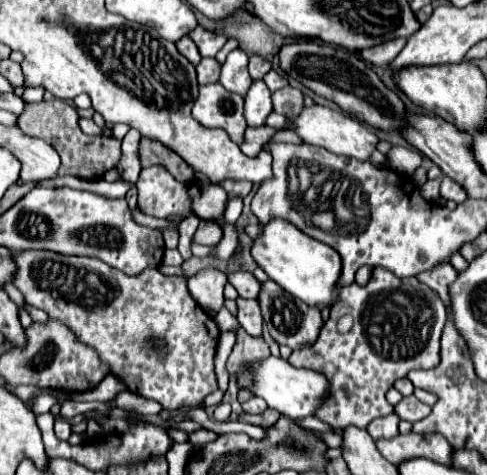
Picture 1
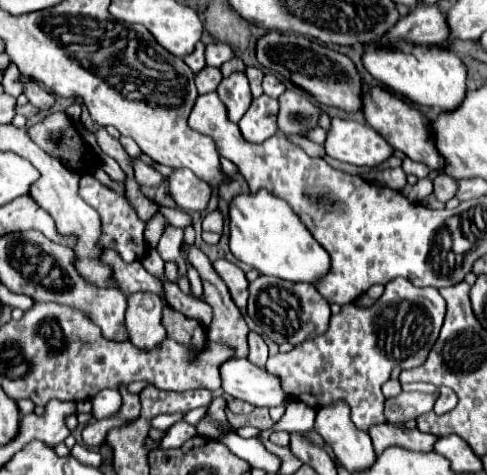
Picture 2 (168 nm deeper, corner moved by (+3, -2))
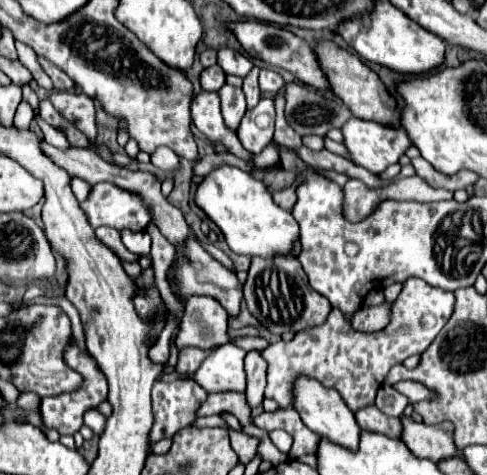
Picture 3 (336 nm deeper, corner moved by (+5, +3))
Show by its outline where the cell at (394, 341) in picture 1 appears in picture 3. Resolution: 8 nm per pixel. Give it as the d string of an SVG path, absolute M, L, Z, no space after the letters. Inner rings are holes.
M411 276L411 278L407 278L403 282L403 290L401 290L401 294L397 296L397 300L391 306L389 324L383 330L377 330L377 332L359 332L359 330L353 330L351 324L347 322L347 318L343 316L343 312L333 308L331 314L329 314L329 318L327 318L327 322L323 326L297 332L291 342L283 342L281 340L277 344L267 346L267 350L263 350L263 358L269 364L267 366L265 398L273 398L275 402L279 402L279 408L289 408L293 404L293 384L295 384L295 380L299 376L309 376L309 378L319 380L327 388L335 388L343 396L343 400L351 408L351 412L361 410L367 404L371 406L375 402L375 394L377 394L379 386L383 384L387 372L395 364L401 364L407 356L423 354L427 350L427 346L435 340L435 336L439 334L439 330L449 320L449 316L453 312L453 304L455 304L453 292L431 288L421 278L413 278Z

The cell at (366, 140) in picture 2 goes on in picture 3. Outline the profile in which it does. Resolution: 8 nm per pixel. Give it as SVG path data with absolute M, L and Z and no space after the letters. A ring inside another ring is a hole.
M355 116L347 120L347 126L343 126L341 132L351 162L373 174L381 174L387 166L395 164L411 144L405 130L393 130L379 122L359 120Z

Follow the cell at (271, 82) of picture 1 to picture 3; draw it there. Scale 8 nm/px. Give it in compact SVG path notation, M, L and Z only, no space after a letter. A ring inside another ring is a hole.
M261 70L259 74L259 88L263 92L279 92L283 88L283 78L273 70Z

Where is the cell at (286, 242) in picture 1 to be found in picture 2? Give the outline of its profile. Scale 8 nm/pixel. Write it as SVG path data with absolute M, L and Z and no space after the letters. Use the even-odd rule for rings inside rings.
M265 189L233 197L229 205L229 245L239 261L263 275L295 283L317 283L317 279L329 271L327 251L313 239L313 235L309 235L301 217L285 201L273 197Z

